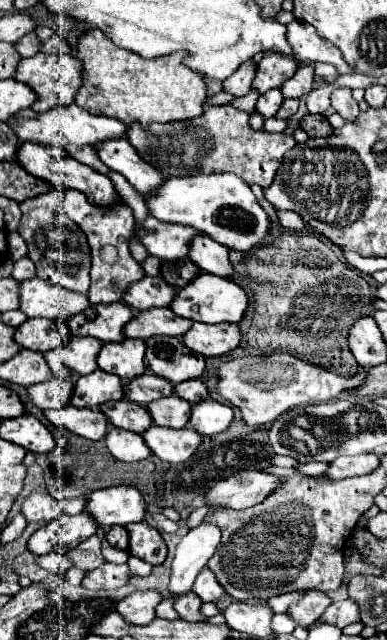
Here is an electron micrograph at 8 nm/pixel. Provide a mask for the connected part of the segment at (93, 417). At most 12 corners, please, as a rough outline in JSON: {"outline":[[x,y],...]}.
{"outline":[[64,406],[44,416],[58,428],[88,440],[108,432],[96,408]]}

